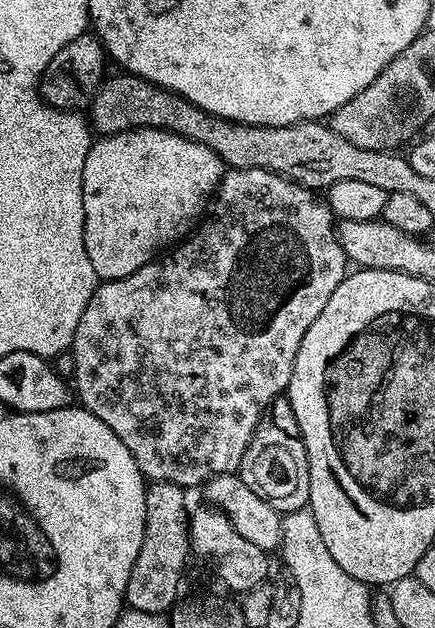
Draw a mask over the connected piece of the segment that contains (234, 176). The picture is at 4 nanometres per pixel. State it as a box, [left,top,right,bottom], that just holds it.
[72,168,348,487]

